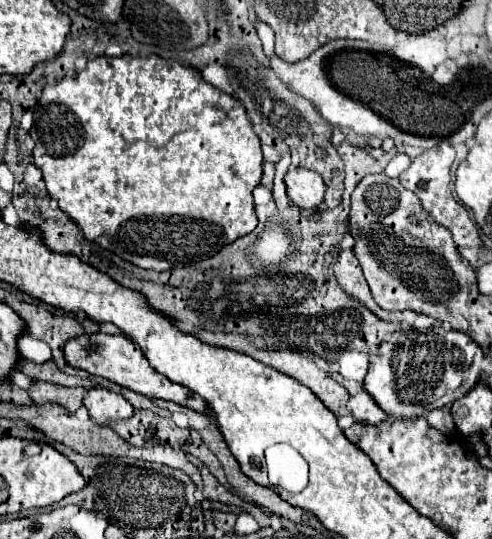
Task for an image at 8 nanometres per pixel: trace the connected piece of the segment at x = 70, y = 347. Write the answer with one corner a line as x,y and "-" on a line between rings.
94,333
94,335
82,335
76,339
70,339
66,343
64,349
66,361
70,365
74,365
76,369
84,369
90,375
100,375
112,383
118,383
130,391
136,391
140,395
146,395
150,399
166,399
166,401
174,401
182,407
194,409
198,413
206,413
210,407
206,405
206,401
202,401
202,397
198,397
196,393
192,393
190,389
172,383
166,375
158,373
150,361
146,361
146,355
142,353
142,349
138,349
138,345
134,345
130,339
122,337
122,335
104,335
104,333

